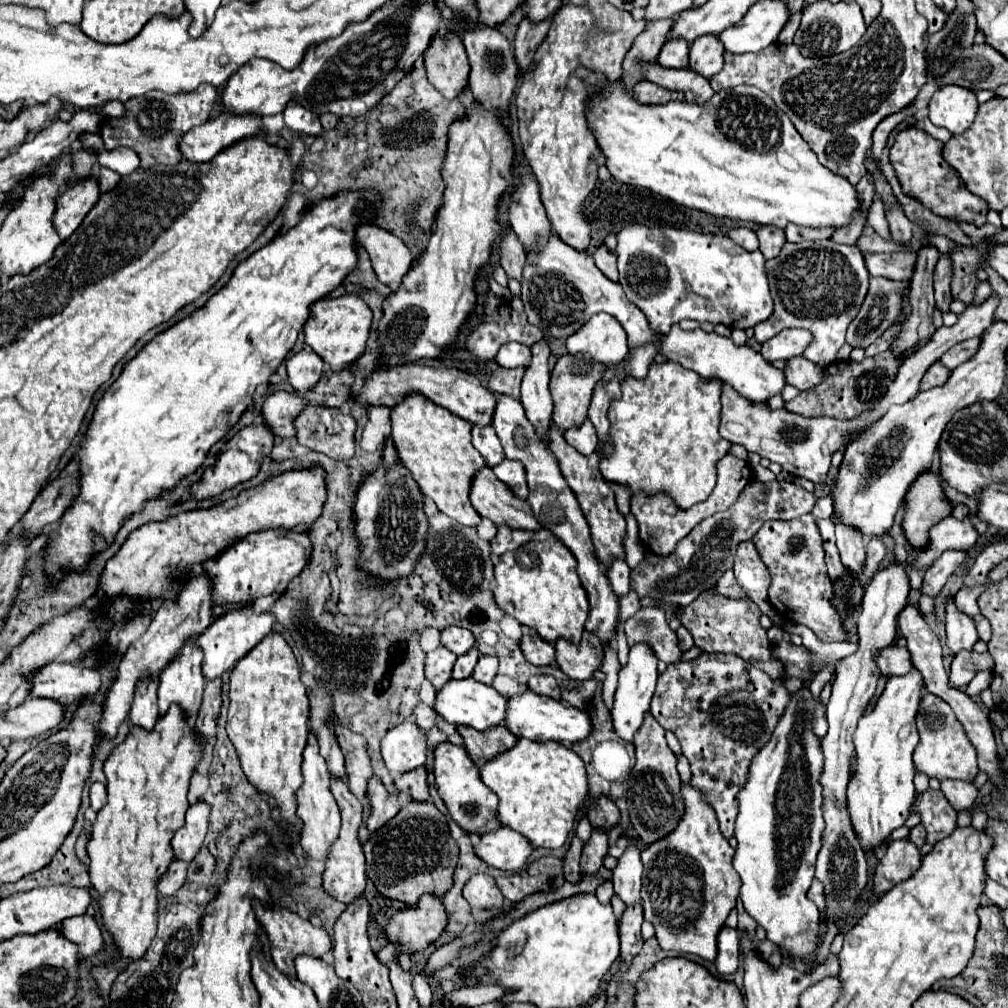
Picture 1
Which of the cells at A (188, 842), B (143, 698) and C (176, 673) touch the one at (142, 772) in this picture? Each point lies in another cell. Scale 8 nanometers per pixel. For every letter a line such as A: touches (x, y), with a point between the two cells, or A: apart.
A: touches (177, 830)
B: touches (146, 729)
C: touches (180, 710)

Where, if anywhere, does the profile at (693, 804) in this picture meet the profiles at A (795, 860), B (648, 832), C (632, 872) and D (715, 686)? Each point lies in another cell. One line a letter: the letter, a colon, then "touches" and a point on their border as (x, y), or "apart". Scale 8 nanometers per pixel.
A: touches (736, 872)
B: touches (680, 819)
C: touches (641, 876)
D: touches (711, 807)

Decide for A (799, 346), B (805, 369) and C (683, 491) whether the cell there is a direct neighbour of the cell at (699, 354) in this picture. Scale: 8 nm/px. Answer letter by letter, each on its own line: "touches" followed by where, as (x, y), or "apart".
A: touches (764, 357)
B: touches (784, 377)
C: touches (694, 371)

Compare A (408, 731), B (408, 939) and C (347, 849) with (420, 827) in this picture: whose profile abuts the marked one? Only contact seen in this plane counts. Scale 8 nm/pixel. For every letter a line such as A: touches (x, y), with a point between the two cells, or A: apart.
A: touches (408, 771)
B: touches (424, 895)
C: touches (365, 861)

